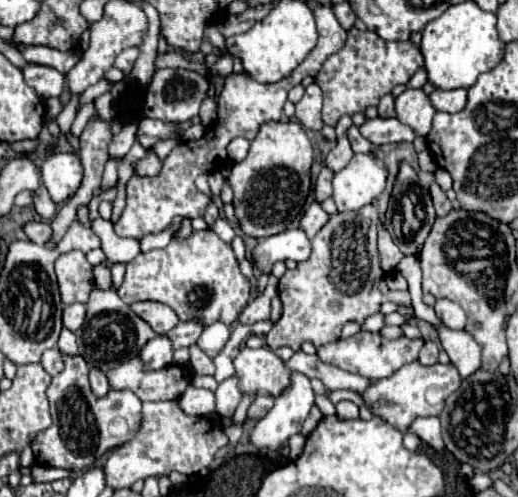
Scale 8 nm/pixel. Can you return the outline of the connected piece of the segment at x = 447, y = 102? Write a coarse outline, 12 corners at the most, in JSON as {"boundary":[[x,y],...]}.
{"boundary":[[435,89],[437,111],[457,113],[467,105],[467,89]]}

